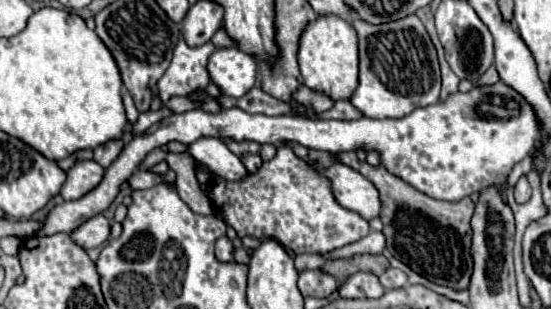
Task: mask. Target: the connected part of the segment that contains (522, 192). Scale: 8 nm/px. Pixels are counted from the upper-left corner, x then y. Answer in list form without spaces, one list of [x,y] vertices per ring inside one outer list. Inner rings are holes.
[[[521,176],[519,182],[515,184],[515,200],[517,200],[519,204],[523,204],[523,202],[527,202],[529,198],[531,198],[531,186],[529,186],[529,182],[527,182],[527,176]]]

